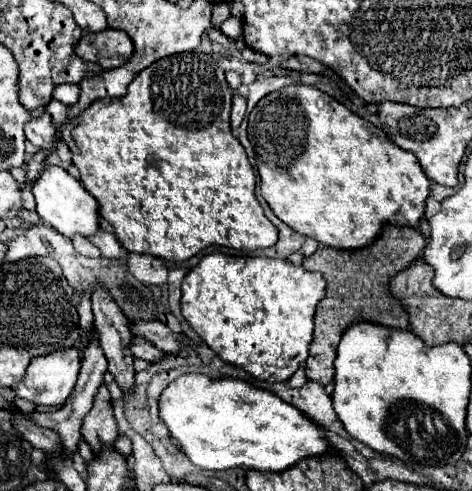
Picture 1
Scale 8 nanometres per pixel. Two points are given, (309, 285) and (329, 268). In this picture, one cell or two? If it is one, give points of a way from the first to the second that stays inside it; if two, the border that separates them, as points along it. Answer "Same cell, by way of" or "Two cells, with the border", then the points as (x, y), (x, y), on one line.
Two cells, with the border (302, 266), (310, 272), (320, 273), (326, 281), (325, 296), (317, 305), (314, 316), (313, 340), (310, 344), (309, 356), (305, 365)

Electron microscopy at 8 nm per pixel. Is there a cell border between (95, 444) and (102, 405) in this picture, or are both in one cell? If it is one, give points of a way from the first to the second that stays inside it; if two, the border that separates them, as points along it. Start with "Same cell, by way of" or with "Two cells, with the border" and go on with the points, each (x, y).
Same cell, by way of (91, 435)

